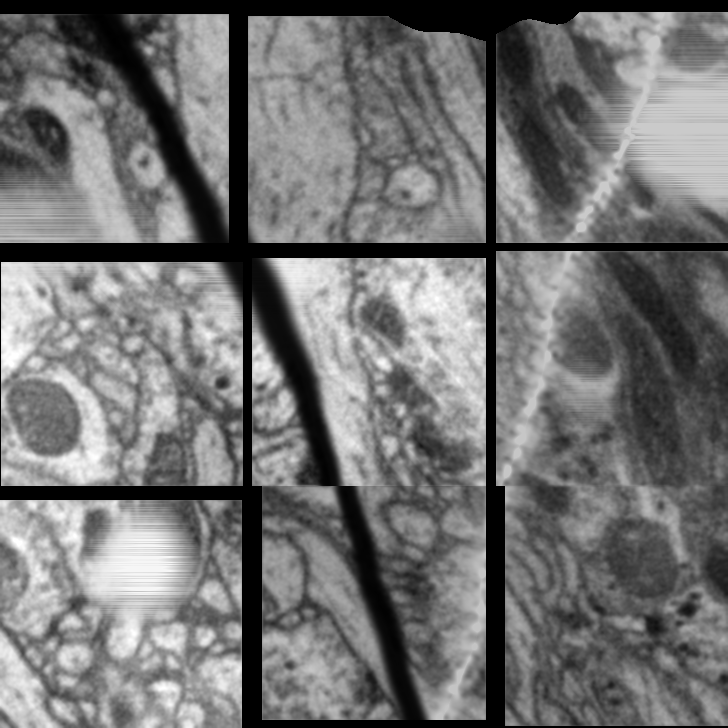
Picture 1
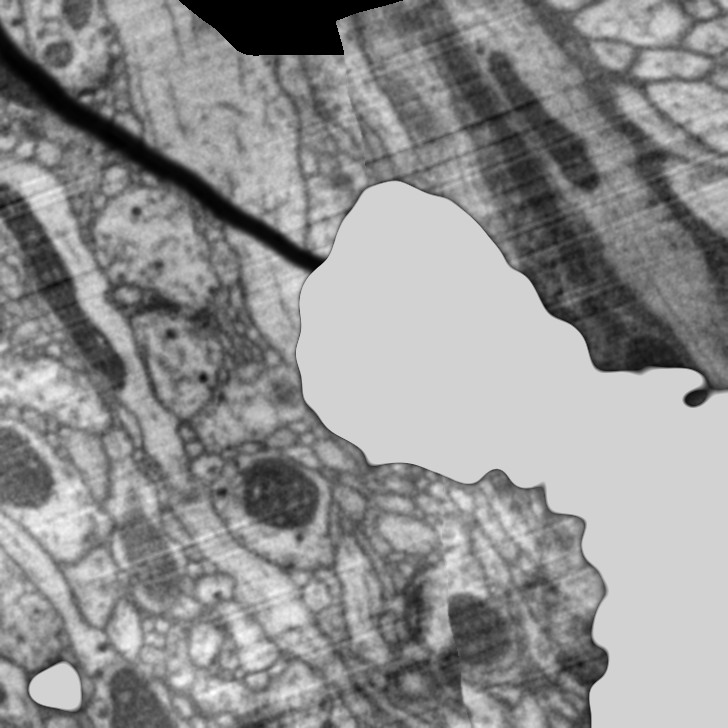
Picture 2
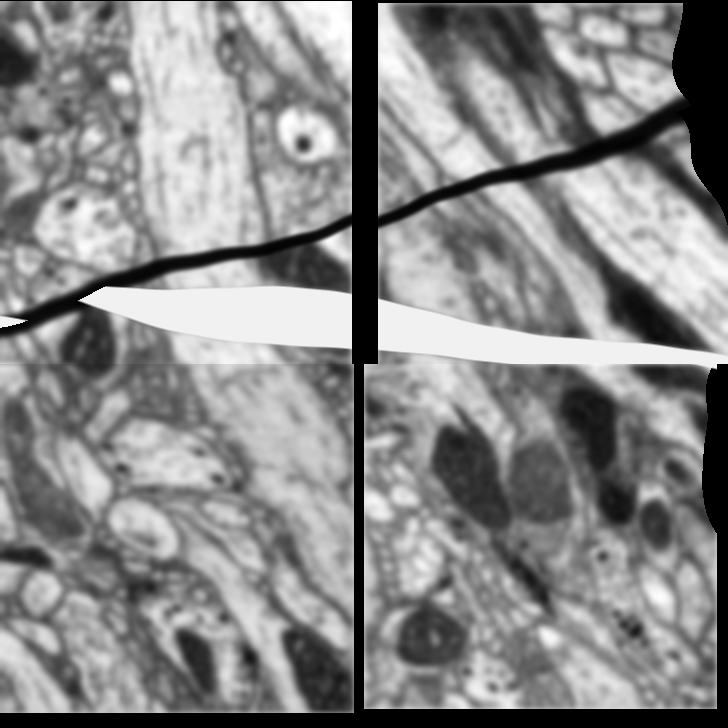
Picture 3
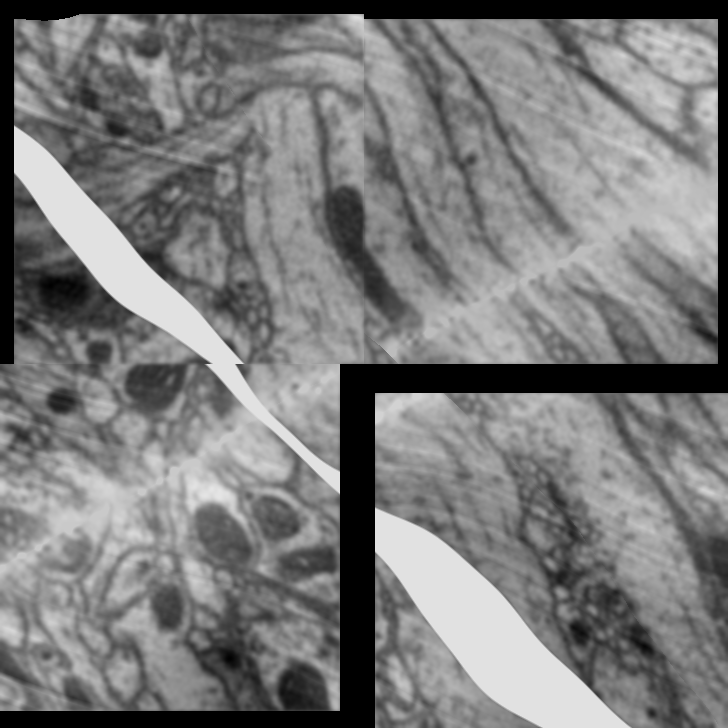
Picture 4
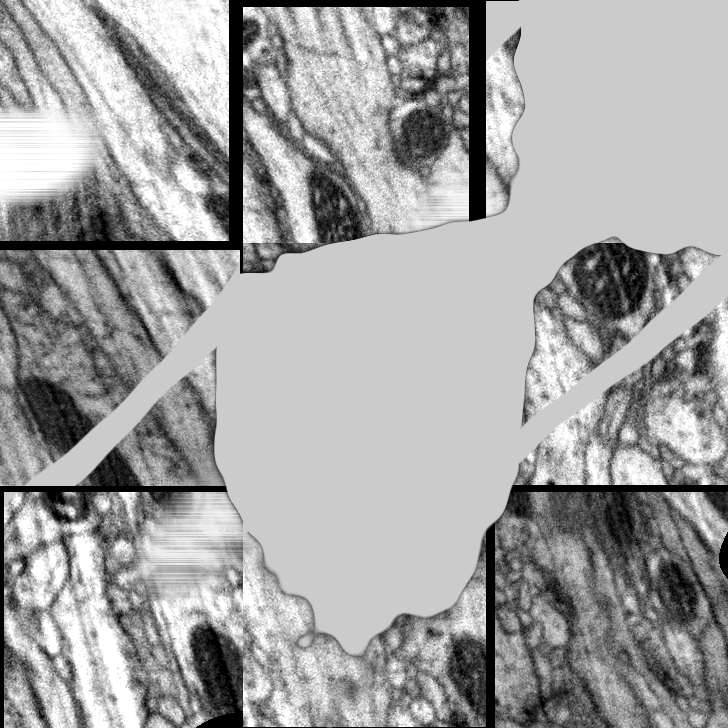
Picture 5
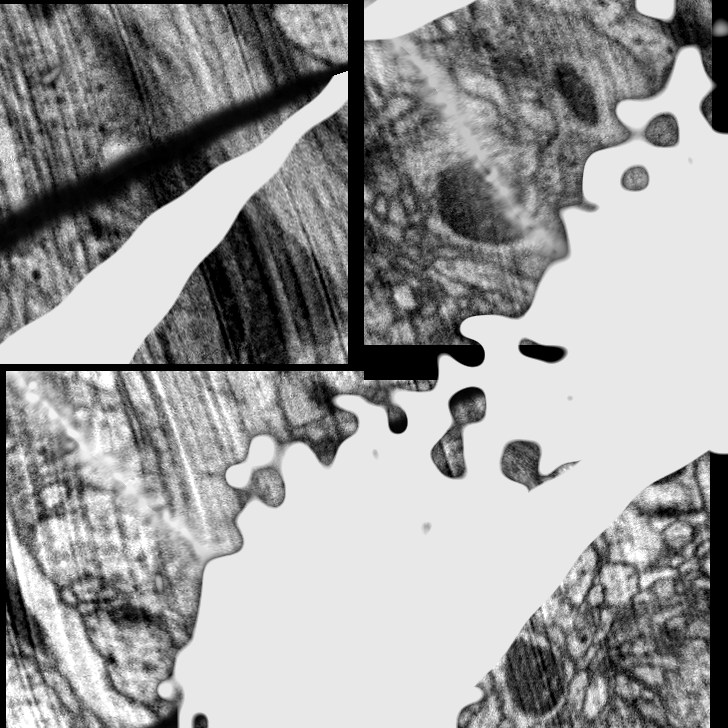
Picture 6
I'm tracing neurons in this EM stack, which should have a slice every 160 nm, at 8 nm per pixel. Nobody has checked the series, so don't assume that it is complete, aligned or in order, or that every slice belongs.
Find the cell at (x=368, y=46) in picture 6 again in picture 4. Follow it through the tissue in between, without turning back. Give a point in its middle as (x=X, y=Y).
(x=536, y=534)

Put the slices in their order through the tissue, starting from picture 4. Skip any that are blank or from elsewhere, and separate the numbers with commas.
4, 5, 3, 1, 2, 6

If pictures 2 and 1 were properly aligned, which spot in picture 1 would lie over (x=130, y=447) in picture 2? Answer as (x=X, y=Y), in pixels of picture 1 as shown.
(x=173, y=416)

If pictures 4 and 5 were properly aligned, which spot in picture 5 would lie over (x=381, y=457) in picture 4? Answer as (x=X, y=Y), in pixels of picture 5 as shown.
(x=286, y=645)

